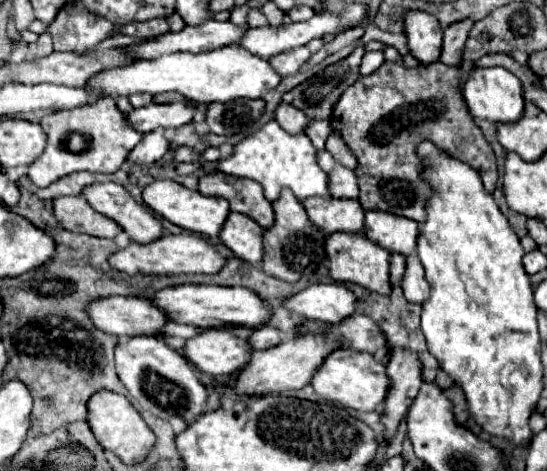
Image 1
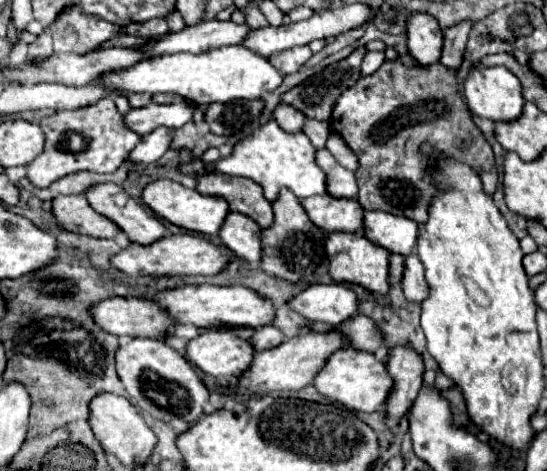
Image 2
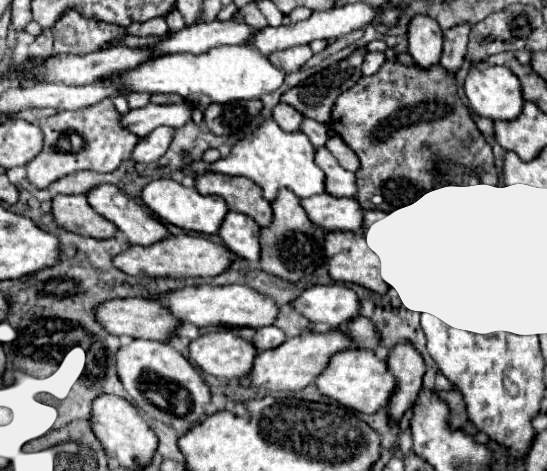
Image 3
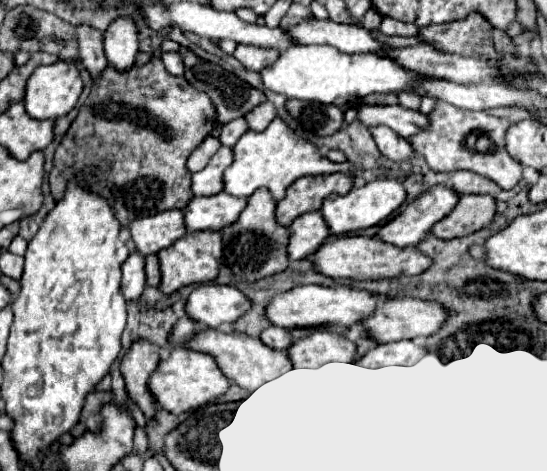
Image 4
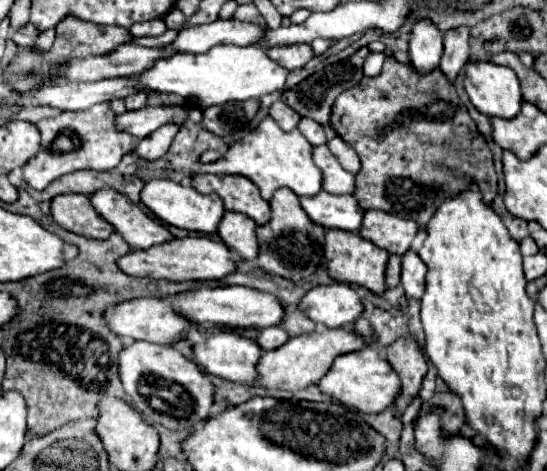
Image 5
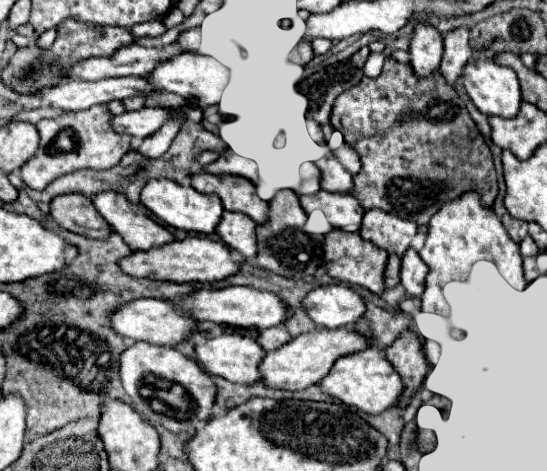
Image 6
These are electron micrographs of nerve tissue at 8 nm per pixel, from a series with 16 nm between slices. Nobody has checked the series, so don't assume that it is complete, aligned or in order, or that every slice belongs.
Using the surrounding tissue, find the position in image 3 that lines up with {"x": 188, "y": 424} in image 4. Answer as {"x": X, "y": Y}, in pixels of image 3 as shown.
{"x": 358, "y": 424}

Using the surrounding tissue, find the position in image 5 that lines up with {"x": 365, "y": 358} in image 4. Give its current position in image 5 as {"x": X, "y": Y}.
{"x": 181, "y": 358}

